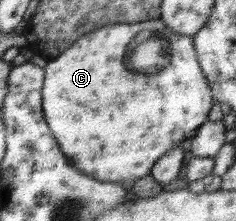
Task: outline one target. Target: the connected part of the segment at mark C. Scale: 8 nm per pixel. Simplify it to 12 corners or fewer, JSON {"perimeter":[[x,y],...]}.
{"perimeter":[[94,30],[43,68],[68,161],[148,175],[215,103],[193,38]]}

